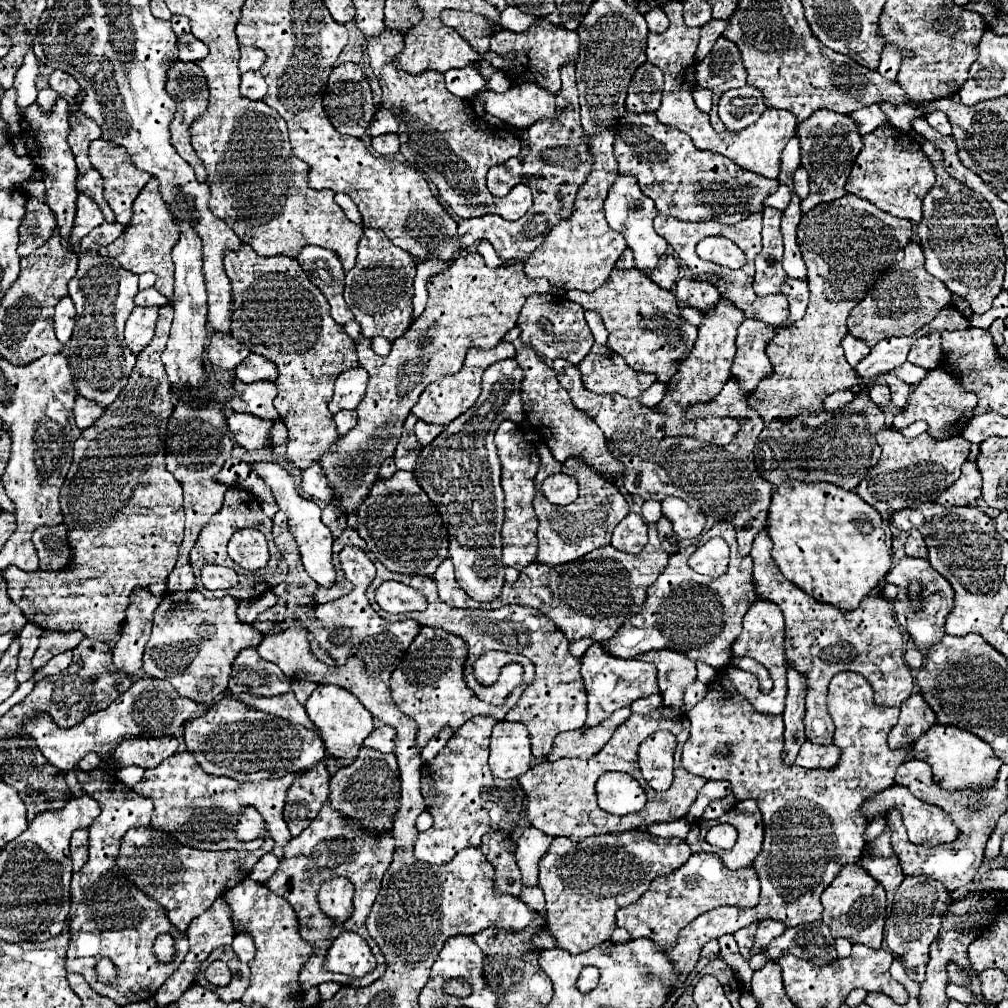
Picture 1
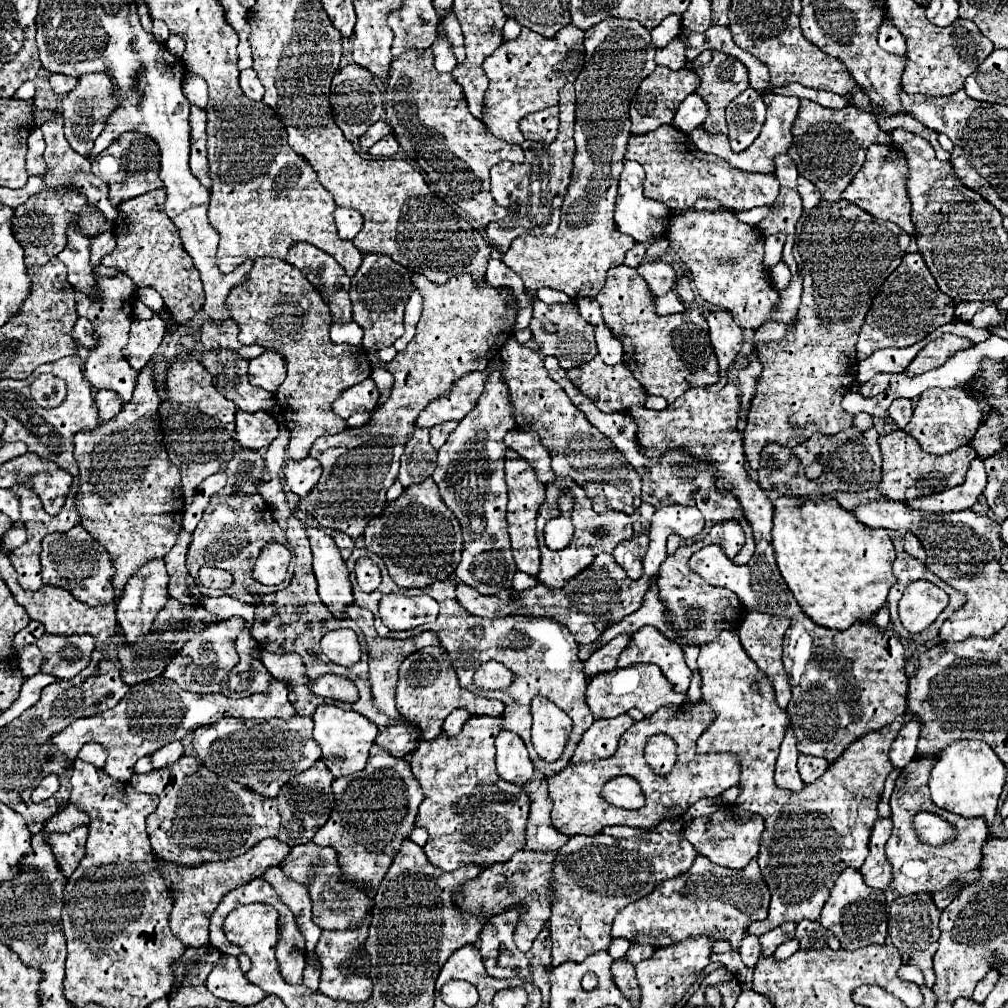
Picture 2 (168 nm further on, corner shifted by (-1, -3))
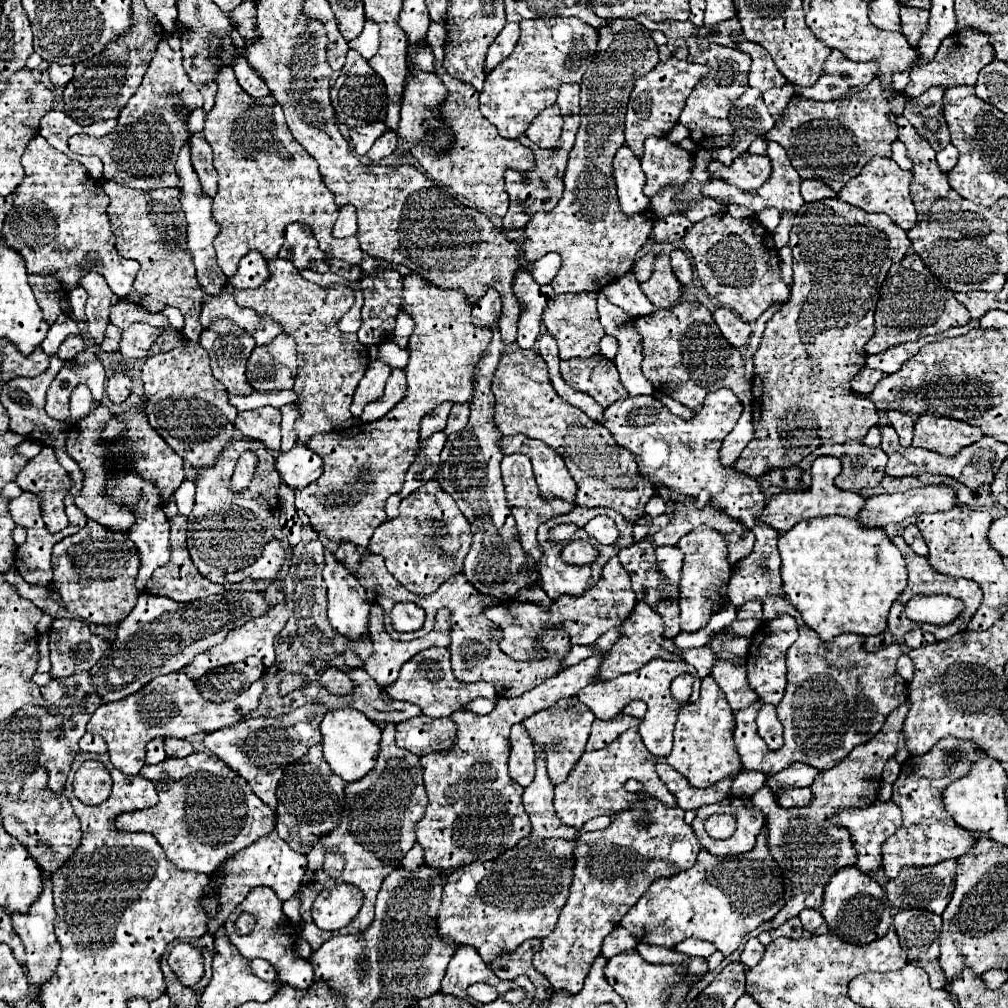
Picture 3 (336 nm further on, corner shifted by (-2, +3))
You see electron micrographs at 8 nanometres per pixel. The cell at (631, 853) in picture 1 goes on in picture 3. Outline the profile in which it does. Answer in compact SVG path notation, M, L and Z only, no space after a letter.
M656 801L656 817L648 825L640 823L640 815L632 811L618 813L612 817L612 825L604 831L588 831L576 837L574 847L574 875L570 885L570 895L560 911L560 919L556 929L542 939L542 951L536 953L534 967L544 973L554 991L570 991L576 993L582 989L582 983L590 971L592 961L600 955L604 937L618 925L620 917L642 897L642 893L660 877L672 877L680 871L690 869L696 863L700 853L700 843L690 825L684 823L684 811L680 807L666 807Z

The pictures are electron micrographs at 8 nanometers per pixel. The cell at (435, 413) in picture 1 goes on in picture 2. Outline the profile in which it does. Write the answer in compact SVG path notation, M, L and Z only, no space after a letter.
M475 371L459 379L459 383L453 385L455 391L451 391L447 397L435 399L427 405L427 411L423 411L417 419L419 427L435 427L445 421L461 421L477 403L479 395L483 393L485 379L491 371Z

